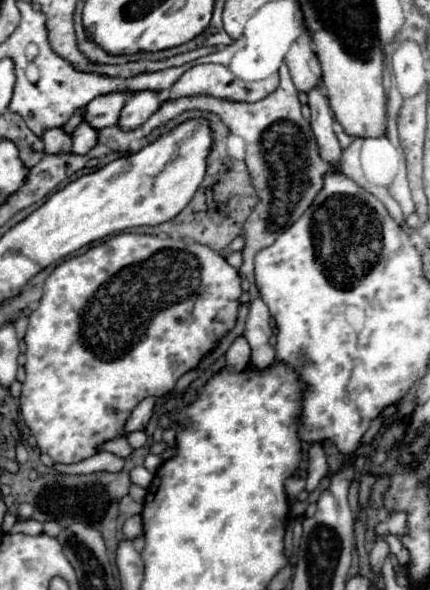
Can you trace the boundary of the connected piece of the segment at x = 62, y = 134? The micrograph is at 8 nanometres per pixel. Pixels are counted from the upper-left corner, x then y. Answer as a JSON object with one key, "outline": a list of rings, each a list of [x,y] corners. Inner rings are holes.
{"outline":[[[53,127],[43,133],[43,143],[45,143],[47,153],[63,153],[71,149],[73,137],[71,133],[65,131],[65,127]]]}

